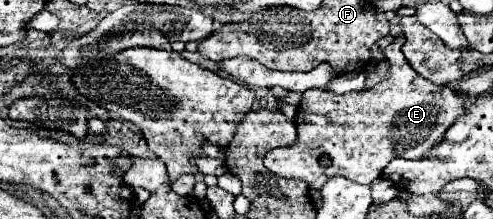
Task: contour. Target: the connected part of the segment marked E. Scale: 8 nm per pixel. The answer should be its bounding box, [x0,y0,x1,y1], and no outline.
[264,36,466,190]

